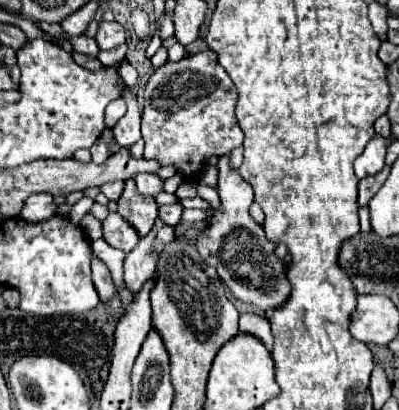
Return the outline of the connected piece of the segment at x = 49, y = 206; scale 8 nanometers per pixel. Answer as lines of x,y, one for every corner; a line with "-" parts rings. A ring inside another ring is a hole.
33,194
27,202
25,208
21,210
21,218
27,222
45,222
53,218
57,204
53,202
53,196
49,194

